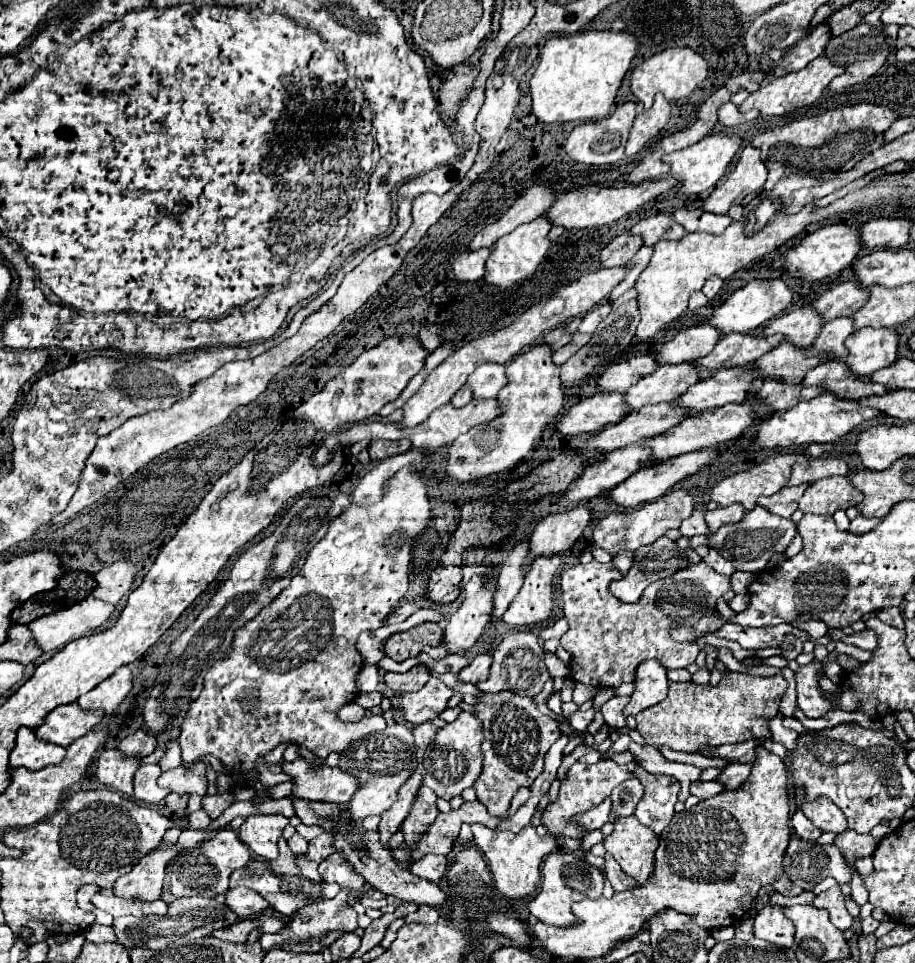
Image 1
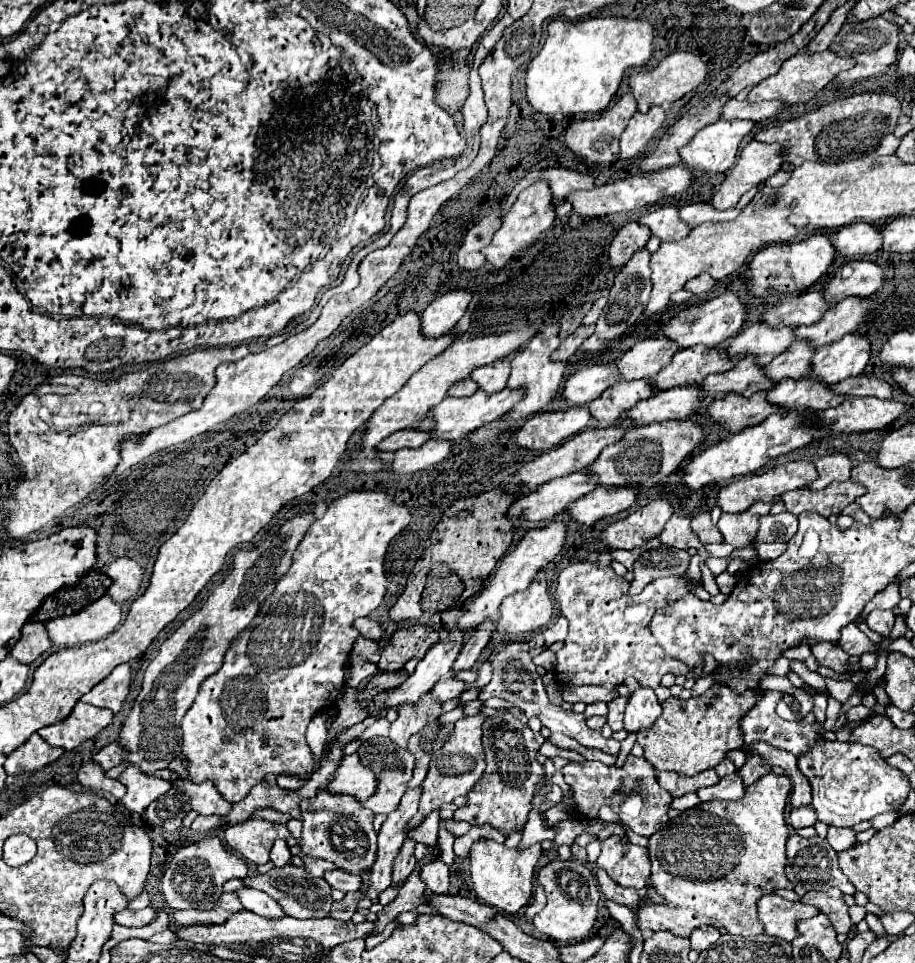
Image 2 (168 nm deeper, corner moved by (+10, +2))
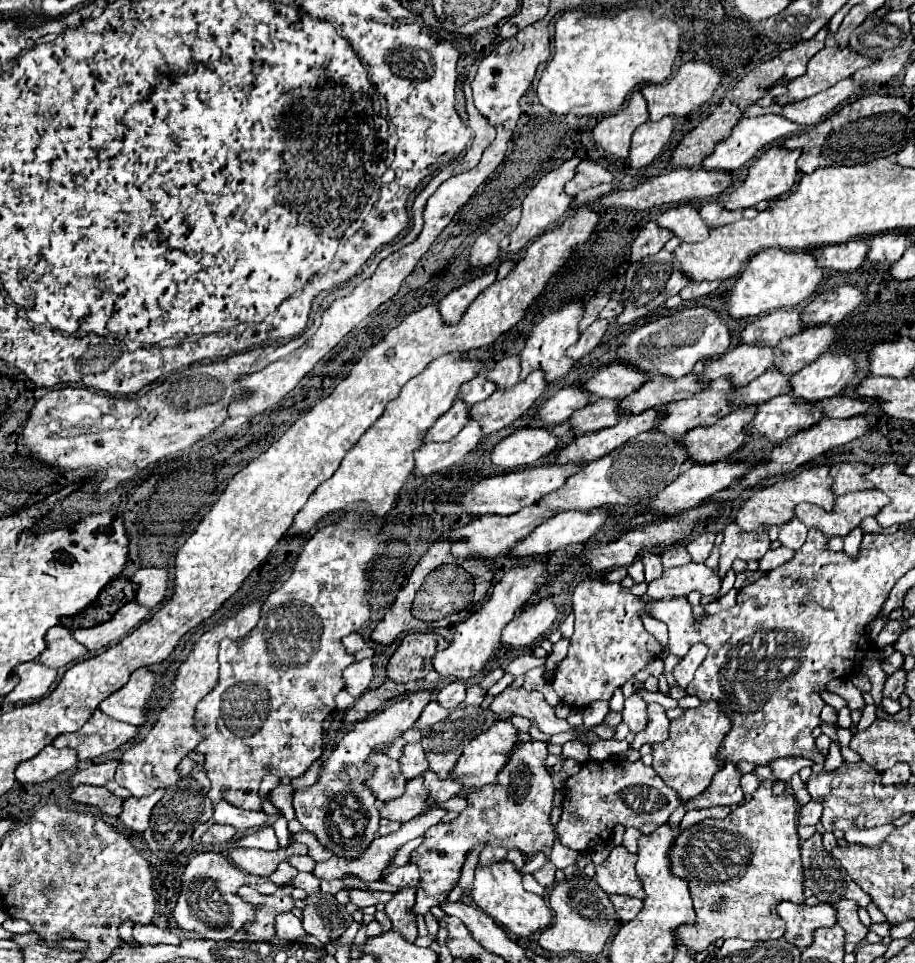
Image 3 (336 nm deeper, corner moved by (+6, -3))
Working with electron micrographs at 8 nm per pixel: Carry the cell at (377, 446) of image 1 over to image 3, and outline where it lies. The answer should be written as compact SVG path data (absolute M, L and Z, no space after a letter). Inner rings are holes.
M457 398L449 408L449 412L445 412L437 420L437 424L427 432L425 442L447 442L453 436L457 436L467 422L469 422L469 406Z

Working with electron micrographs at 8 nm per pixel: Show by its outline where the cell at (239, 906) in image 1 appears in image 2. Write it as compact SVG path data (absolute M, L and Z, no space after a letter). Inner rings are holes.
M243 887L239 891L235 891L241 905L249 911L255 911L257 915L263 915L263 917L283 917L283 909L277 905L277 901L273 901L269 895L265 895L263 891L257 891L257 889L249 889L249 887Z

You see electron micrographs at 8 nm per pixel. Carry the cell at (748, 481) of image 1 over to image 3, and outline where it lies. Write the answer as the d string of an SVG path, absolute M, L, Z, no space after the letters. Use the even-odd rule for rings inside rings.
M813 466L813 468L801 470L793 478L785 478L785 480L779 480L777 484L773 484L773 486L761 488L751 500L747 500L739 508L739 512L737 512L737 524L745 532L769 532L771 526L783 526L783 524L787 524L795 516L795 506L799 502L817 504L817 506L821 506L827 512L833 510L833 506L835 506L835 494L831 492L831 476L829 476L829 468L827 466Z

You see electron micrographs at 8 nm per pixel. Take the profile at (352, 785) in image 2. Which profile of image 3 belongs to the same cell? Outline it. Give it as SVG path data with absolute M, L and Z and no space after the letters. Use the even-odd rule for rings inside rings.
M375 754L369 760L377 766L377 770L375 770L373 778L369 778L367 786L373 788L373 792L377 794L377 800L387 802L387 800L399 798L403 794L405 782L407 782L399 770L399 762L391 760L385 754Z

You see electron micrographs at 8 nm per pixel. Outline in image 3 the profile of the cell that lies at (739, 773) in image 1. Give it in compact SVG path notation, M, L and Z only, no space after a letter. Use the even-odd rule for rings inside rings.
M781 758L781 760L775 760L771 764L771 770L773 770L773 776L777 780L785 780L789 782L793 774L797 774L801 768L805 766L813 766L815 762L813 760L807 760L807 758Z

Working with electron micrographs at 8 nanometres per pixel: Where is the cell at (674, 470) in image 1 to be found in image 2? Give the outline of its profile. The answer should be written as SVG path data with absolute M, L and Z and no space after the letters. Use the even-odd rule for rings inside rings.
M599 485L585 497L573 501L567 513L583 525L593 525L603 517L617 515L629 509L639 495L637 487L603 487Z

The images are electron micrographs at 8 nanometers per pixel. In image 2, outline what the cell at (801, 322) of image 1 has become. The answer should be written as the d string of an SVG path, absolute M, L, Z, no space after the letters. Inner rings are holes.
M759 321L743 329L729 347L725 349L727 355L739 355L753 353L759 365L767 365L777 355L781 355L791 343L795 341L793 327L769 327L767 323Z

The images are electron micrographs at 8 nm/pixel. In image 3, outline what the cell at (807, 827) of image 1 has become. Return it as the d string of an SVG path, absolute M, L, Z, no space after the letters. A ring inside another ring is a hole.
M811 800L807 802L801 810L799 810L799 824L801 826L815 826L821 818L821 802L819 800Z

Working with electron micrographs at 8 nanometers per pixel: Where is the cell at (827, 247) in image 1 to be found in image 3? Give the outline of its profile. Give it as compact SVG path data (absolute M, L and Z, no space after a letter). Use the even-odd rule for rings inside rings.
M777 248L763 250L747 262L739 280L729 290L729 302L727 302L729 316L749 318L749 316L759 316L777 308L793 308L799 302L807 300L821 280L823 280L823 274L821 270L817 270L815 258L811 254L783 252Z

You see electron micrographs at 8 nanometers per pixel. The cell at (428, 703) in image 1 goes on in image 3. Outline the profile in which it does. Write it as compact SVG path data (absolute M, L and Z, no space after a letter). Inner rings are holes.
M407 744L405 750L403 750L403 756L399 758L399 764L401 764L401 772L407 780L411 778L417 778L417 776L423 776L427 770L429 770L429 762L425 758L425 752L421 746L417 744Z

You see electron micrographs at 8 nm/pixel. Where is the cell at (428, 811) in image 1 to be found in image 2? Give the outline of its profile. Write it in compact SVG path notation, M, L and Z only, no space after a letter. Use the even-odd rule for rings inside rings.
M405 839L401 851L399 851L397 859L395 859L395 865L393 865L393 885L405 881L413 873L415 865L417 865L413 849L415 849L415 841L413 839Z

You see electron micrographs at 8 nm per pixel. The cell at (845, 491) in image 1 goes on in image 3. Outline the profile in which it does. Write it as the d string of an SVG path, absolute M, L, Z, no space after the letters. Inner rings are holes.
M881 490L853 492L837 498L833 512L825 512L813 504L799 504L795 516L807 526L821 530L827 538L841 536L845 538L853 528L861 526L861 520L867 516L877 516L881 508L889 504L889 498Z

